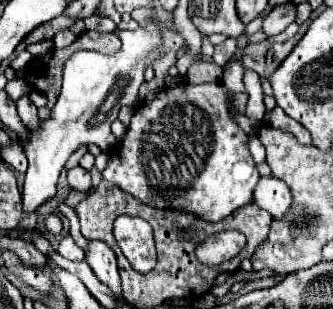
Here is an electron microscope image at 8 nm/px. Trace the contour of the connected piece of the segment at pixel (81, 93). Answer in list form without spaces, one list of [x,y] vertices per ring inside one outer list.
[[[148,18],[146,24],[136,30],[116,28],[114,33],[122,43],[116,54],[104,56],[98,52],[82,50],[66,60],[64,72],[68,72],[68,90],[60,92],[56,106],[52,108],[52,116],[40,122],[42,130],[38,134],[30,134],[30,142],[24,146],[28,158],[28,172],[22,190],[24,216],[30,216],[44,202],[56,196],[60,170],[78,146],[96,144],[102,148],[102,152],[110,152],[112,146],[116,146],[116,138],[112,138],[110,124],[116,120],[122,106],[136,102],[138,88],[144,82],[146,66],[162,56],[160,24],[162,22],[158,18]]]

